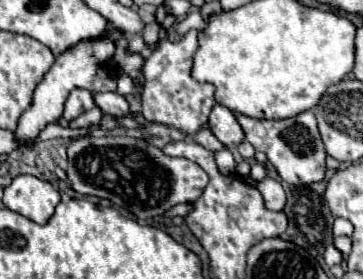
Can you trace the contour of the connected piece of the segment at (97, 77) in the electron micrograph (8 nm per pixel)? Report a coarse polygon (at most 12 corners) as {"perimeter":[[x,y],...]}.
{"perimeter":[[113,41],[79,43],[55,59],[33,105],[17,125],[31,145],[47,123],[57,123],[67,95],[115,91]]}

